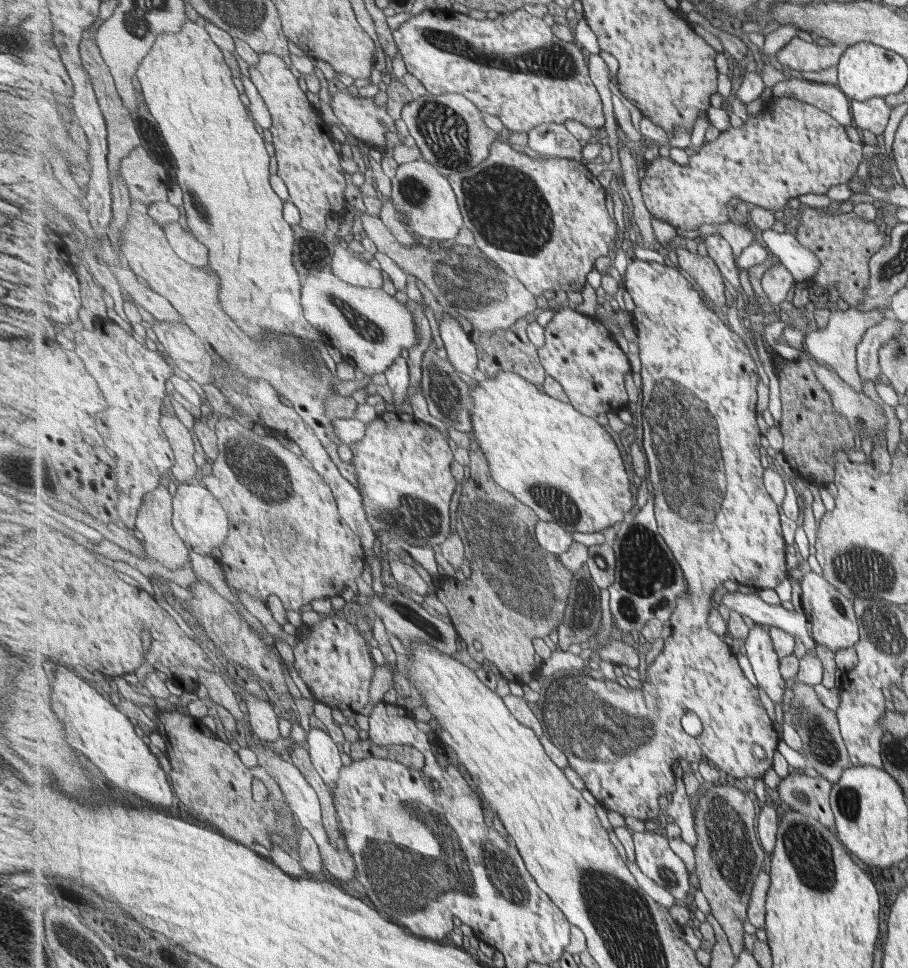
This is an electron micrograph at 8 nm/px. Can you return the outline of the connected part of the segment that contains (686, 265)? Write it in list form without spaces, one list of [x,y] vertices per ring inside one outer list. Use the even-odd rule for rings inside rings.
[[[688,248],[677,249],[681,268],[684,268],[700,285],[702,292],[720,307],[725,309],[726,304],[726,280],[718,266],[717,260],[710,254],[694,254]]]

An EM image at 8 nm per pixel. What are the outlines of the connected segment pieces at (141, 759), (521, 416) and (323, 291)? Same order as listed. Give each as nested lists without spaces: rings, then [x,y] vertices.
[[[60,668],[58,682],[54,682],[54,710],[62,716],[66,732],[70,732],[70,744],[86,752],[100,770],[118,786],[146,798],[148,802],[162,804],[162,808],[176,802],[174,784],[170,774],[162,768],[150,739],[138,736],[136,726],[124,712],[120,712],[108,698],[96,692],[74,670]]]
[[[506,370],[495,378],[479,377],[471,396],[474,399],[472,435],[490,460],[494,481],[535,509],[542,520],[566,525],[570,532],[602,533],[638,509],[637,492],[628,470],[629,458],[622,455],[617,435],[609,427],[602,426],[596,417],[585,416],[569,400],[558,400],[524,376]]]
[[[334,270],[310,273],[304,278],[302,291],[304,308],[310,314],[308,320],[320,328],[326,342],[331,342],[342,352],[352,367],[372,377],[387,373],[402,358],[402,352],[421,344],[421,334],[414,311],[408,303],[402,304],[395,295],[386,290],[357,287],[338,277]]]

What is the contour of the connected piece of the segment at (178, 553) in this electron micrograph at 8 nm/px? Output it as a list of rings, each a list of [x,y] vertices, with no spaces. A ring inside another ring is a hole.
[[[160,486],[149,492],[144,499],[144,504],[138,512],[136,528],[144,537],[143,546],[148,556],[170,570],[182,570],[191,562],[190,550],[192,549],[178,532],[174,522],[174,499],[168,487]]]

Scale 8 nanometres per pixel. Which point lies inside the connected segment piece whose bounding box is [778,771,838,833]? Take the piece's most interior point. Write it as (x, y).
(811, 795)

